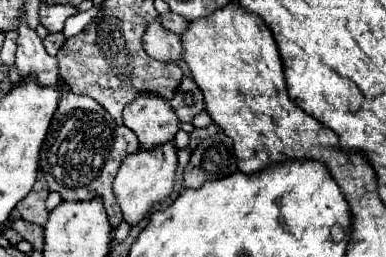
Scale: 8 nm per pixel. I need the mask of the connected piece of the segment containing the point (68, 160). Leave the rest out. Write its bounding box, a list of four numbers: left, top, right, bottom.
[41,88,139,228]

